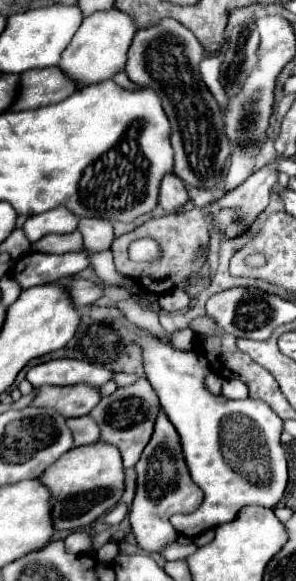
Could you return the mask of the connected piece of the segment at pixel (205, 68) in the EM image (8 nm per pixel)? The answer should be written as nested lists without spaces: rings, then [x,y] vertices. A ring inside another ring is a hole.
[[[218,53],[218,55],[212,55],[208,59],[202,59],[202,65],[200,65],[202,79],[208,85],[210,93],[214,95],[214,99],[218,101],[220,107],[226,105],[226,93],[224,93],[224,87],[220,83],[220,63],[222,63],[222,59],[224,59],[224,53]]]

